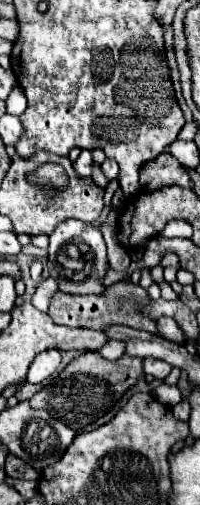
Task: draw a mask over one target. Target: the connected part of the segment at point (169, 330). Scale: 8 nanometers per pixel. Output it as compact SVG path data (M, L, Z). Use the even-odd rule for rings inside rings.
M160 317L160 319L156 321L156 327L158 327L158 331L160 331L166 339L170 339L170 341L174 341L174 343L180 343L178 339L182 339L182 329L178 327L178 323L176 323L172 317Z

